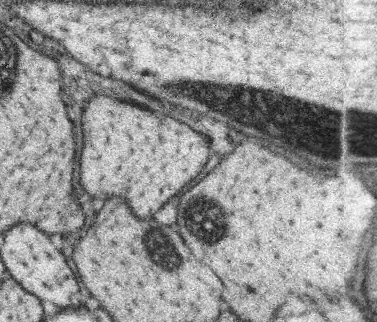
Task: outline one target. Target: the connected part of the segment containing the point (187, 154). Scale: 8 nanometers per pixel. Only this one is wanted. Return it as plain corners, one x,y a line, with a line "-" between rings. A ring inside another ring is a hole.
94,97
92,101
88,101
82,115
82,125
84,125
84,149
80,153
82,187
86,189
88,195
98,199
108,199
112,195
124,197
132,191
130,209
138,219
150,219
156,211
160,211
166,201
178,195
180,189
184,189
190,181
194,181
202,173
210,157
211,145
208,136
196,133
186,123
180,123
168,115
146,111
112,97

